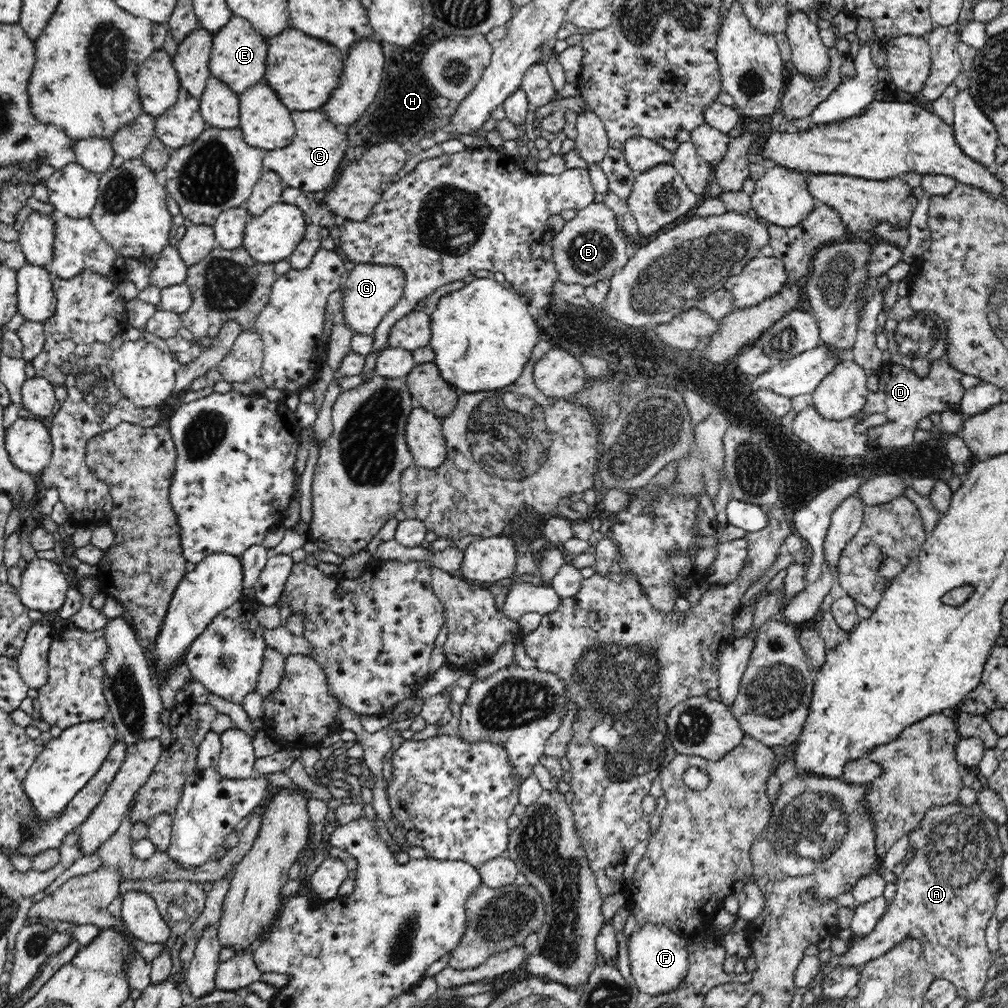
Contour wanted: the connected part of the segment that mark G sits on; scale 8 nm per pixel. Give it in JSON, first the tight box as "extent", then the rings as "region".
{"extent":[340,264,405,335],"region":[[[355,264],[343,285],[343,307],[340,320],[353,332],[372,335],[387,312],[398,304],[403,295],[405,274],[395,266],[383,264]]]}

